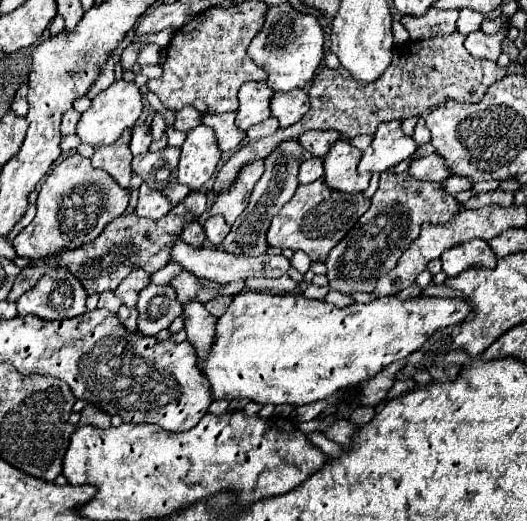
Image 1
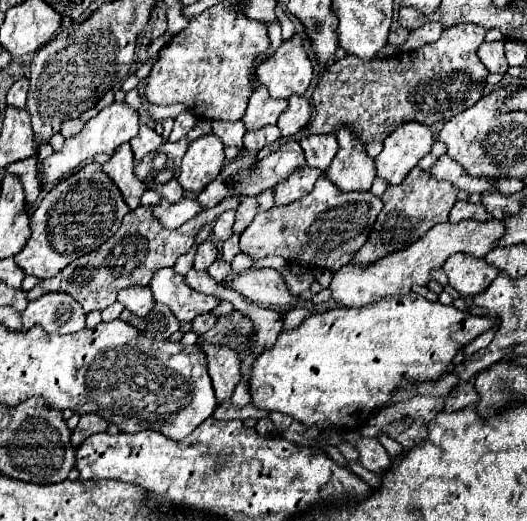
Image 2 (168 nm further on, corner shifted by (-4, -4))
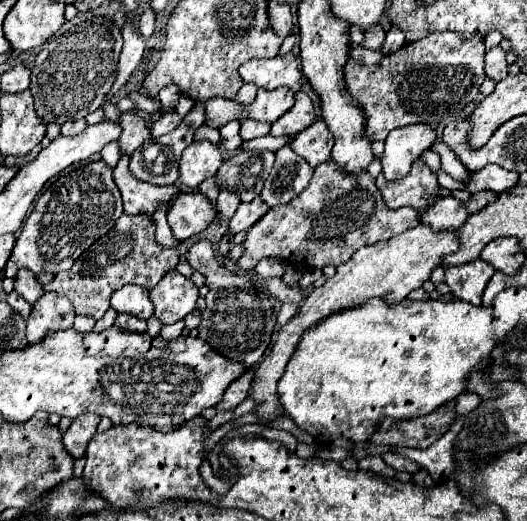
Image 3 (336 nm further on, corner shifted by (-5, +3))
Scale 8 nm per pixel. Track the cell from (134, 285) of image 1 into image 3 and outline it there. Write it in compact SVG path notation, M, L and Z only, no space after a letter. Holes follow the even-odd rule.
M124 285L120 291L116 291L112 295L110 307L114 307L120 313L122 311L132 313L142 319L152 317L152 301L148 299L148 291L144 287L136 287L136 285Z

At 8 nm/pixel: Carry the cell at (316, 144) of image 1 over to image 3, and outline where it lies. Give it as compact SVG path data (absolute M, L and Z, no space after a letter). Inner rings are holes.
M316 119L312 127L304 129L296 139L290 143L290 147L304 157L310 167L318 167L320 163L330 161L330 151L334 145L334 137L328 129L328 125L322 119Z

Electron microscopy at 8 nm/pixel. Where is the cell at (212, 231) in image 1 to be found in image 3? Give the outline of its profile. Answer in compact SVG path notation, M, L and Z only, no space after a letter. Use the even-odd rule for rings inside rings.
M220 189L220 197L218 197L218 217L220 219L232 219L232 215L238 211L240 207L240 199L236 193Z

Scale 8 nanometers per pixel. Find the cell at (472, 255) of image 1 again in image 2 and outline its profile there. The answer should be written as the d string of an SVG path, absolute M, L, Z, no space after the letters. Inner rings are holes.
M455 254L447 258L443 270L449 278L449 284L461 296L477 296L489 288L499 270L483 262L483 258L467 258L467 254Z

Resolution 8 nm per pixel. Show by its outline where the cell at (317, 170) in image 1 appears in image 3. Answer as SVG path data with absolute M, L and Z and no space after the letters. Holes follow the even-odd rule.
M284 145L276 151L276 163L270 177L264 183L262 199L270 207L292 201L310 183L312 173L314 169L308 167L308 163L300 159L300 155L296 155L290 149L290 145Z

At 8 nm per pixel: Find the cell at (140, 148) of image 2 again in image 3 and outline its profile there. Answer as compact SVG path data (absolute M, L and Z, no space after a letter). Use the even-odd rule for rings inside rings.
M136 111L122 113L120 123L122 123L122 135L118 137L118 143L120 143L122 153L132 155L140 145L146 145L152 141L148 123Z

